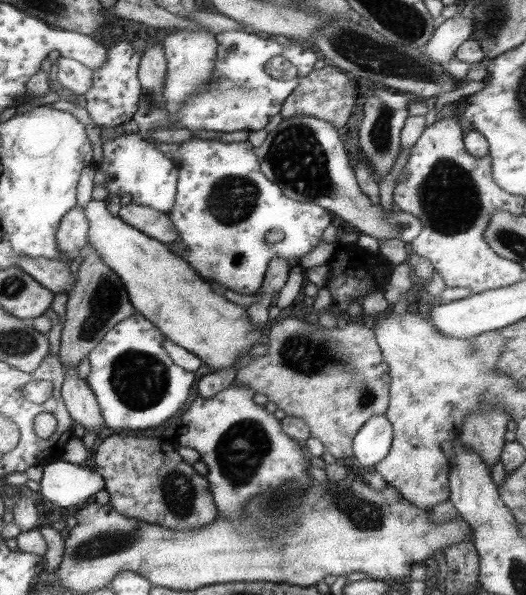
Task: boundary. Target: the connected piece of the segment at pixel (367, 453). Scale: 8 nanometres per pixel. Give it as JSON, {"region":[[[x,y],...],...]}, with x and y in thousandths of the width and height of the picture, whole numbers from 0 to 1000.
{"region":[[[732,696],[705,699],[673,734],[673,765],[686,782],[721,778],[740,761],[749,721]]]}

